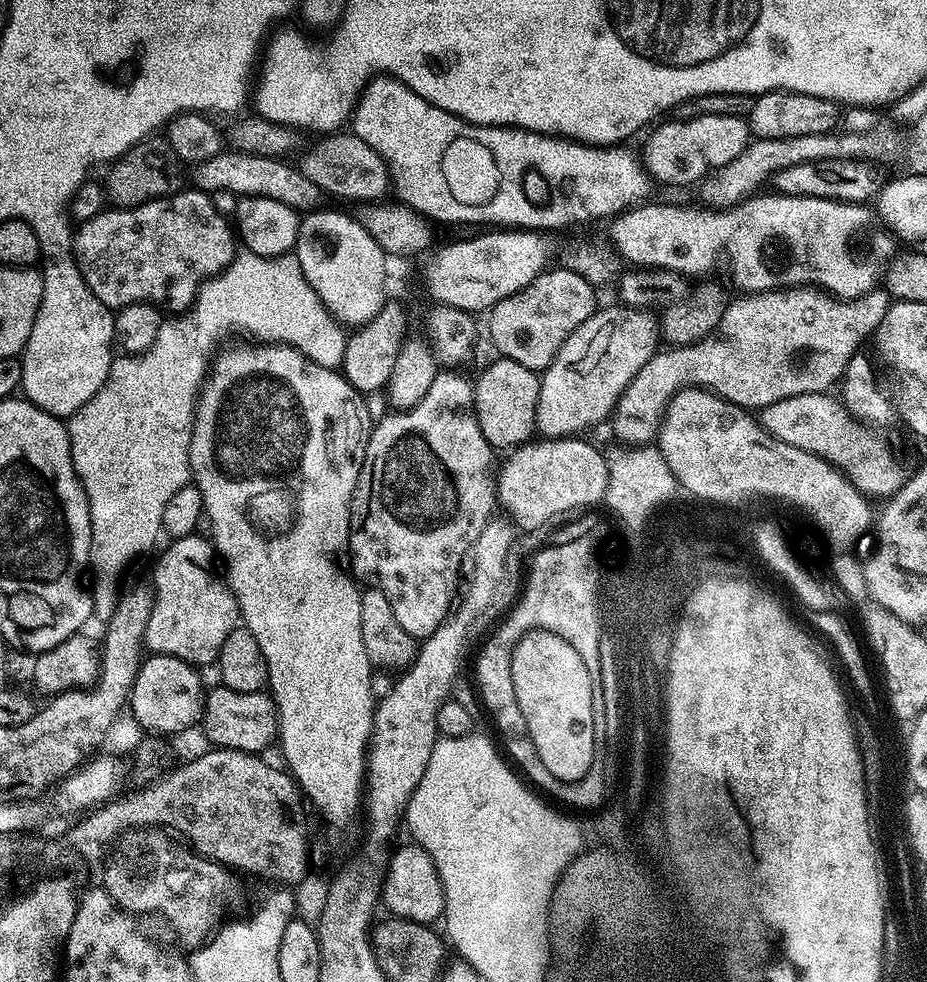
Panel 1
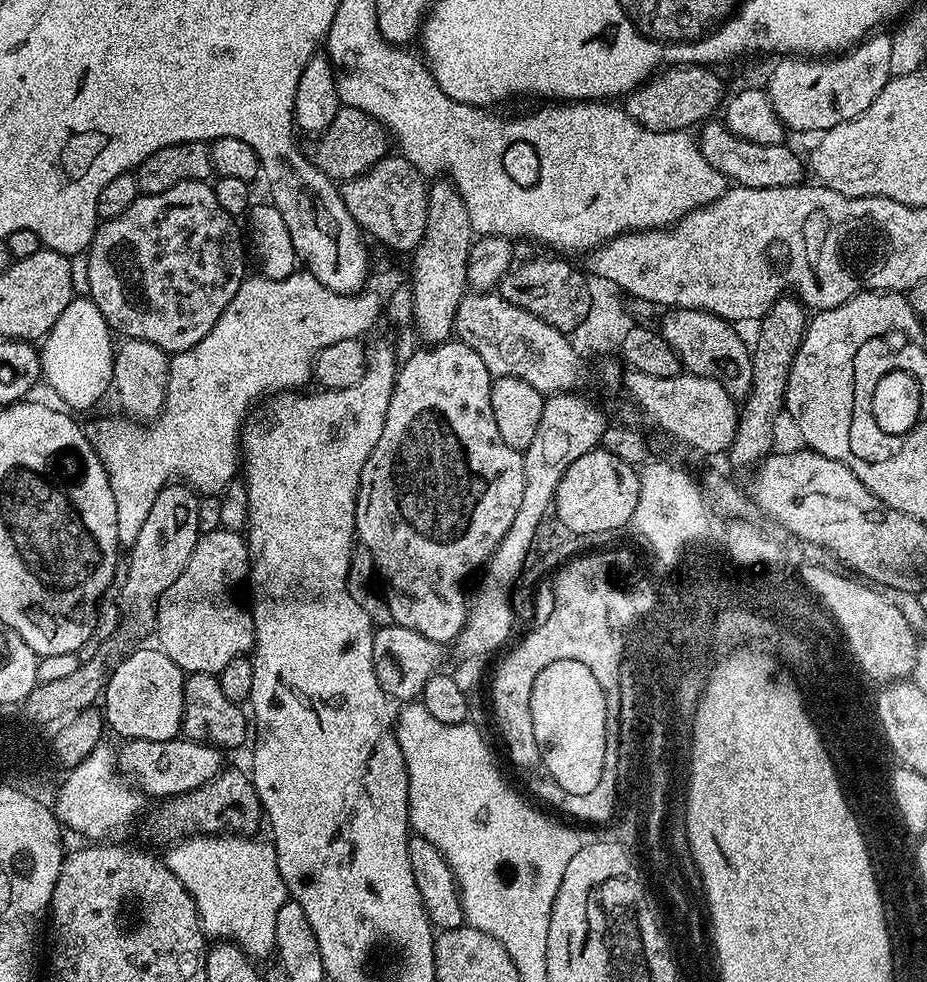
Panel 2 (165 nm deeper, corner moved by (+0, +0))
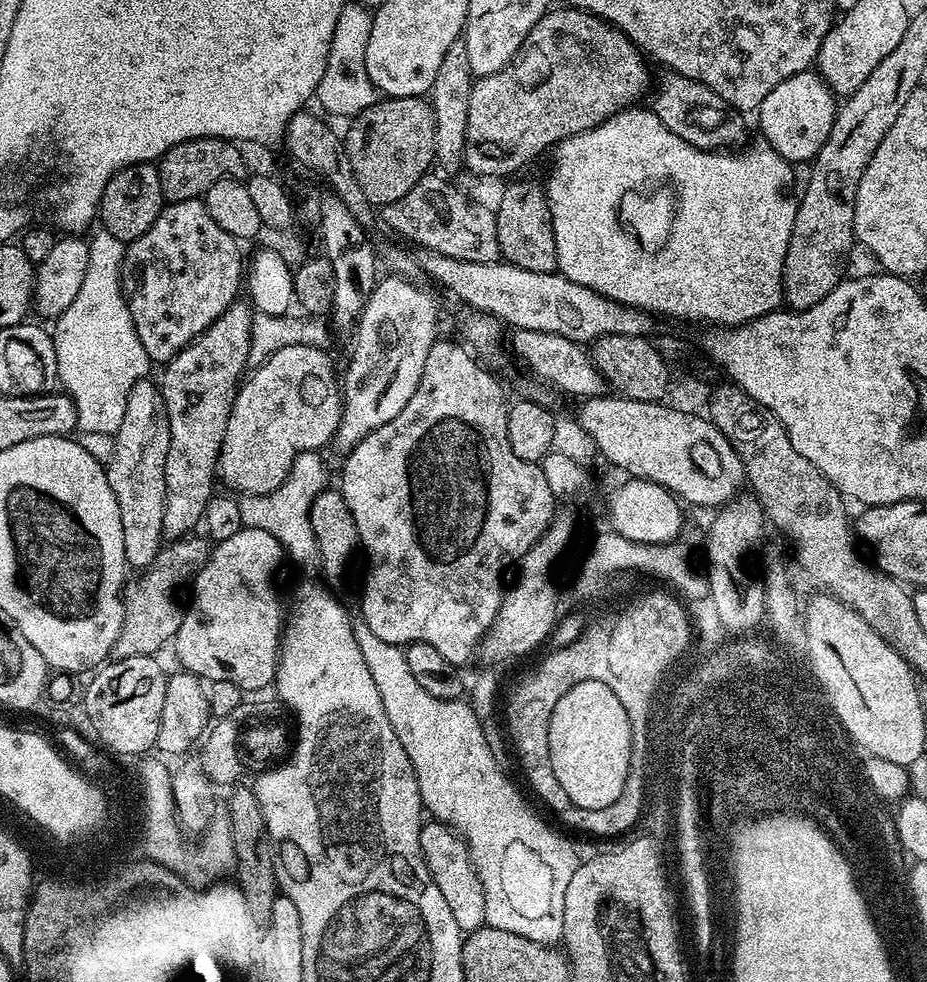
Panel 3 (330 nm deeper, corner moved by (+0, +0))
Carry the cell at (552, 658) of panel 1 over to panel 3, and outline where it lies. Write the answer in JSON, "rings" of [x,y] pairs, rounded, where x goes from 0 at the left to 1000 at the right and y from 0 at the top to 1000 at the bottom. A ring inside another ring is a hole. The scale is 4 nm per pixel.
{"rings":[[[624,695],[602,711],[602,719],[598,719],[593,727],[593,780],[598,780],[598,792],[602,792],[606,804],[611,804],[617,821],[646,824],[668,813],[680,784],[682,746],[677,719],[649,695]]]}

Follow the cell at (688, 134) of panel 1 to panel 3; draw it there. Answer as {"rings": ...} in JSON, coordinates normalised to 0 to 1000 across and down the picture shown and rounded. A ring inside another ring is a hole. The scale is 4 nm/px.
{"rings":[[[883,72],[862,73],[848,79],[848,84],[839,84],[839,88],[835,88],[835,92],[822,100],[818,111],[819,137],[828,146],[830,151],[834,151],[851,167],[871,168],[879,163],[882,153],[891,149],[891,141],[895,141],[895,132],[900,128],[903,109],[903,99],[885,78]]]}

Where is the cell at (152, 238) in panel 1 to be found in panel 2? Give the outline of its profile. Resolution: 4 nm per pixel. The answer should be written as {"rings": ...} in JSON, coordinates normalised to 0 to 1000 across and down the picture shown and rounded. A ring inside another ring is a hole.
{"rings":[[[219,183],[192,185],[192,189],[183,189],[183,193],[179,193],[175,198],[165,200],[152,198],[140,210],[136,210],[136,214],[132,214],[132,218],[127,218],[127,222],[111,225],[100,238],[99,247],[93,254],[95,262],[94,300],[106,312],[106,316],[110,316],[110,324],[114,324],[117,333],[121,335],[122,339],[134,344],[166,348],[166,352],[170,352],[176,358],[182,360],[205,356],[205,352],[218,348],[218,344],[222,344],[222,340],[227,340],[227,336],[231,336],[231,328],[235,328],[235,324],[239,324],[239,316],[244,316],[244,312],[248,312],[252,299],[257,299],[257,291],[261,291],[261,287],[265,283],[265,276],[263,277],[265,244],[264,241],[263,244],[259,241],[259,232],[255,228],[258,227],[248,218],[244,218],[244,214],[239,214],[239,210],[235,210],[235,202],[231,202],[229,187]]]}

